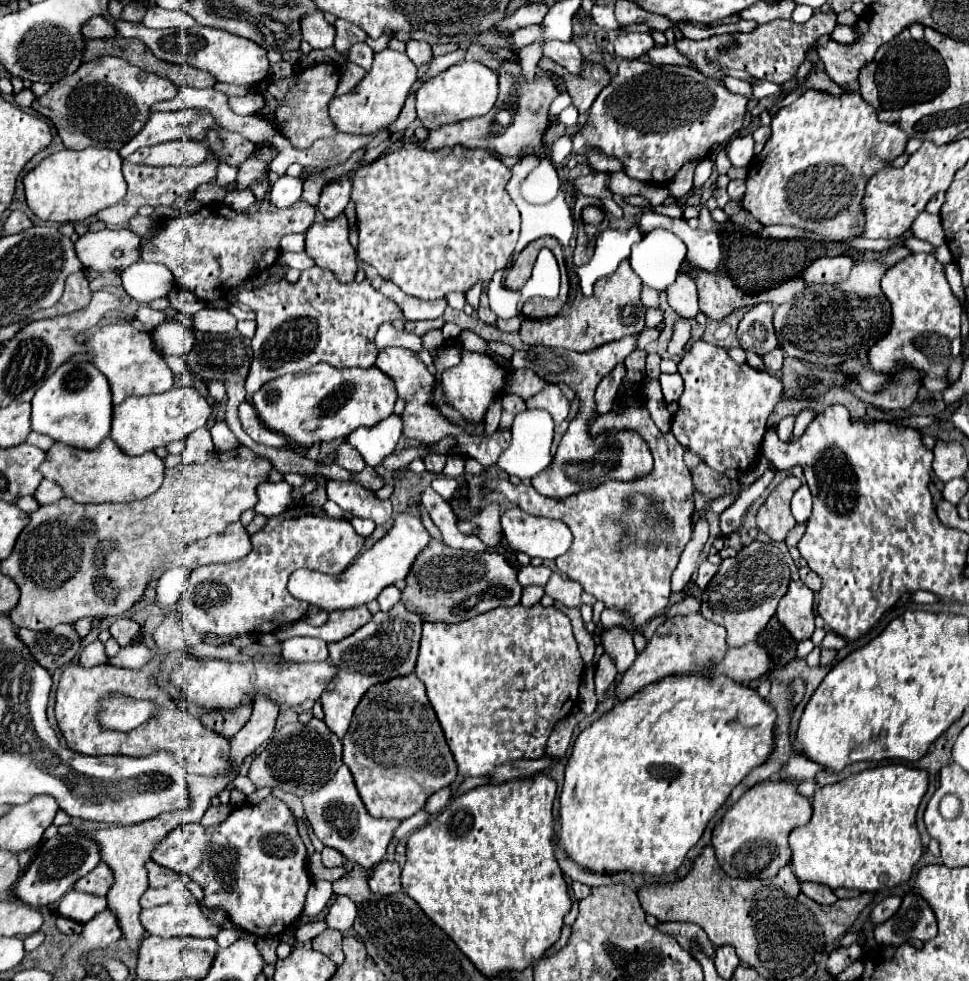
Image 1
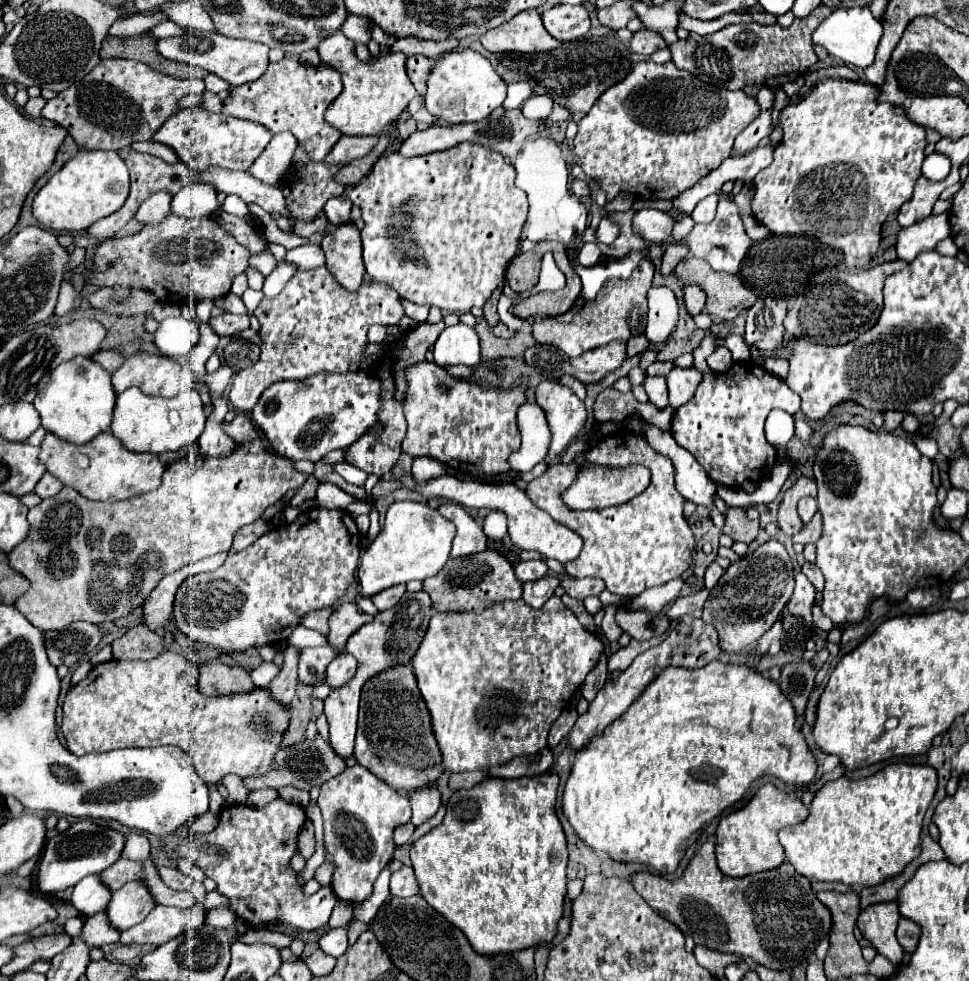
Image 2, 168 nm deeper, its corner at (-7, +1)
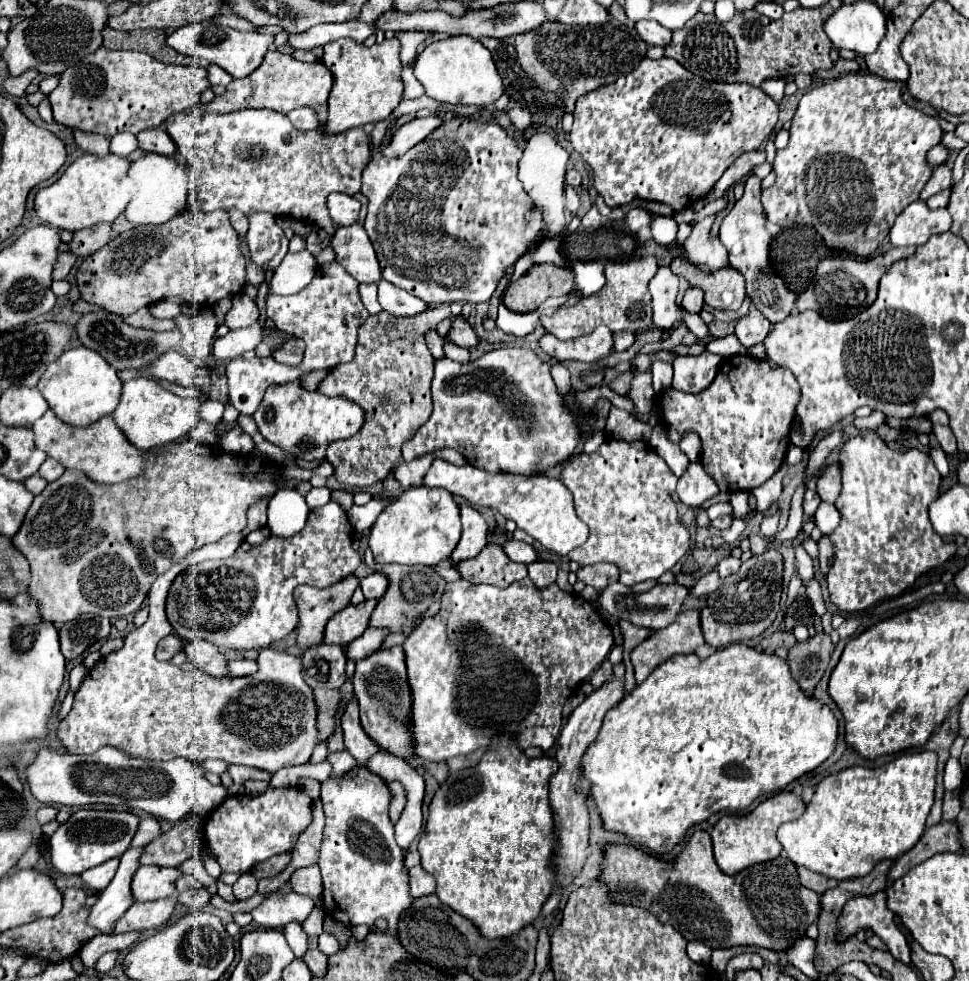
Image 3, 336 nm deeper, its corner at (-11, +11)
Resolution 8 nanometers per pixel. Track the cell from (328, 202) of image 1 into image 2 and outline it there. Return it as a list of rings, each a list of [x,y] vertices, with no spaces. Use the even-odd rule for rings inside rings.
[[[331,198],[331,200],[327,200],[323,210],[325,210],[325,216],[329,218],[331,226],[341,226],[341,224],[351,222],[351,218],[349,218],[351,206],[353,204],[349,198]]]

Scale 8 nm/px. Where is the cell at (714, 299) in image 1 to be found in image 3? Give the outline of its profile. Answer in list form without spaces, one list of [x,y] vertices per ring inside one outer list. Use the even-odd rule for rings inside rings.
[[[675,256],[671,270],[689,280],[691,286],[699,286],[705,292],[705,304],[719,310],[739,310],[745,300],[745,280],[735,268],[721,268],[715,272],[703,272],[683,256]]]

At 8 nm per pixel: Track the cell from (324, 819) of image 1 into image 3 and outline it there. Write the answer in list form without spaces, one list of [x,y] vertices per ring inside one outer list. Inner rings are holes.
[[[355,766],[343,776],[321,784],[321,802],[327,818],[317,862],[323,874],[323,904],[345,926],[369,924],[373,930],[377,918],[387,918],[389,932],[397,934],[399,914],[413,902],[403,852],[393,838],[393,824],[389,820],[391,800],[389,786],[363,766]]]

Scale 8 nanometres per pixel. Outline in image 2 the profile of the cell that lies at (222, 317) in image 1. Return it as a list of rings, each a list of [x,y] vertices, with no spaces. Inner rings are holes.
[[[221,314],[217,318],[211,318],[209,324],[219,336],[231,336],[235,332],[241,332],[241,330],[249,328],[249,316],[247,314],[243,314],[243,316],[239,316],[239,314]]]

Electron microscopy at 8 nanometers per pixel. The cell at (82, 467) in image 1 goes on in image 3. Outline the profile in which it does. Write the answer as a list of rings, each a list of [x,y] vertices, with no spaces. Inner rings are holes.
[[[51,410],[43,414],[35,424],[35,444],[41,448],[47,456],[61,462],[65,468],[81,470],[87,474],[87,478],[95,480],[97,484],[117,484],[123,480],[131,480],[139,474],[143,474],[145,458],[143,450],[135,450],[133,444],[125,438],[125,434],[115,424],[113,416],[103,416],[101,420],[93,422],[85,428],[75,428],[65,422],[61,422]]]

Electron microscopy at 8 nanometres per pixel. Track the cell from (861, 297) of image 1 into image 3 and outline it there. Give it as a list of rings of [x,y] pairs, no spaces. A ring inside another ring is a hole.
[[[891,248],[885,254],[879,254],[871,260],[855,260],[855,258],[825,258],[819,262],[817,272],[811,280],[811,284],[799,294],[795,306],[797,310],[815,310],[821,314],[821,318],[827,320],[849,320],[851,316],[857,316],[865,308],[869,308],[879,290],[881,276],[889,270],[889,266],[901,258],[913,256],[915,248]]]

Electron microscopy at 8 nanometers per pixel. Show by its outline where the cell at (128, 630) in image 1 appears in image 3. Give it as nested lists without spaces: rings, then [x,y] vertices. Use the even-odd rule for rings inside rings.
[[[169,634],[165,636],[159,644],[157,644],[157,658],[159,660],[171,660],[173,654],[183,646],[183,640],[179,640],[179,636]]]

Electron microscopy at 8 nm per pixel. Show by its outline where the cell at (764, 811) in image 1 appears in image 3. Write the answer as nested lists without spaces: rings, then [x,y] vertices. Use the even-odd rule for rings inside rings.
[[[783,790],[783,792],[777,792],[775,796],[763,800],[753,812],[723,816],[711,832],[713,852],[715,852],[715,860],[717,860],[719,868],[725,874],[737,874],[753,864],[775,860],[783,850],[777,836],[775,836],[777,828],[783,822],[791,822],[791,820],[801,818],[803,812],[805,812],[805,802],[799,796],[795,796],[793,792]]]

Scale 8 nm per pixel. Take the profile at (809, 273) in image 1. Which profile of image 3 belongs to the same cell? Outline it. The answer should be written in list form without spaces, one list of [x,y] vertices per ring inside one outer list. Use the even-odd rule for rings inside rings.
[[[851,72],[805,92],[791,120],[789,144],[783,150],[777,150],[773,162],[777,176],[775,184],[761,192],[767,220],[781,228],[793,224],[813,226],[829,248],[845,250],[861,258],[871,256],[889,234],[899,212],[919,198],[919,192],[931,178],[933,168],[927,164],[925,154],[931,146],[941,142],[943,134],[933,116],[927,116],[901,100],[901,88],[903,82],[885,80],[875,74]],[[881,222],[887,226],[881,228],[877,240],[865,240],[865,228]]]

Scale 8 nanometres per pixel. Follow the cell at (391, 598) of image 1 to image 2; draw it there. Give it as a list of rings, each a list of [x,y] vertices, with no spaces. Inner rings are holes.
[[[401,584],[399,586],[391,586],[389,590],[383,590],[379,594],[373,594],[371,602],[375,604],[377,610],[389,610],[391,606],[395,606],[401,600],[403,592],[405,592],[405,586],[401,586]]]

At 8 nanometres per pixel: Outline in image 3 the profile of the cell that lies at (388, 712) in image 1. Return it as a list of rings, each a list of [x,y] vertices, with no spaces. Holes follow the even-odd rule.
[[[393,646],[387,650],[377,650],[375,654],[367,656],[365,660],[357,662],[357,672],[353,676],[353,686],[355,686],[355,696],[359,700],[361,708],[361,726],[367,732],[375,744],[379,744],[381,750],[399,756],[399,758],[417,758],[415,756],[415,740],[411,738],[411,686],[407,684],[407,664],[403,656],[401,646]]]

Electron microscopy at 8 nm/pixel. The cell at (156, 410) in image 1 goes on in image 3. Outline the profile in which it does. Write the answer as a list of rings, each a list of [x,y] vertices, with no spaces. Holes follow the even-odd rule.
[[[137,376],[123,384],[121,402],[115,408],[113,418],[133,446],[141,450],[149,450],[153,446],[161,446],[189,434],[199,422],[199,406],[201,404],[197,398],[177,396],[165,390],[157,380],[147,376]]]

